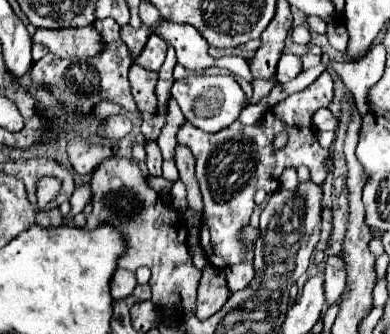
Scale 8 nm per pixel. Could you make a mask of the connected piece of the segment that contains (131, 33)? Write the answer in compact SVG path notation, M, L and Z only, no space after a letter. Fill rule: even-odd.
M130 24L128 26L122 26L122 42L128 46L128 52L130 52L130 58L132 58L132 62L140 56L140 50L144 50L144 44L146 44L146 40L148 40L148 36L150 36L150 30L146 28L146 26L142 26L142 28L132 28Z

